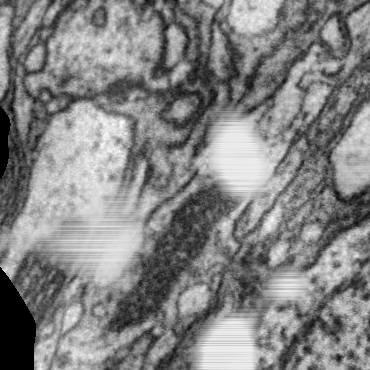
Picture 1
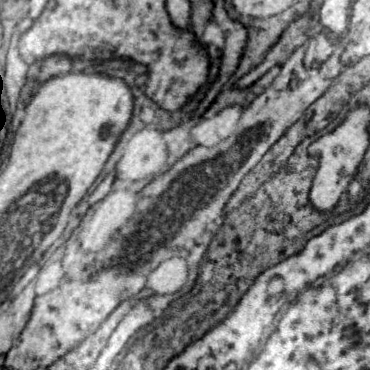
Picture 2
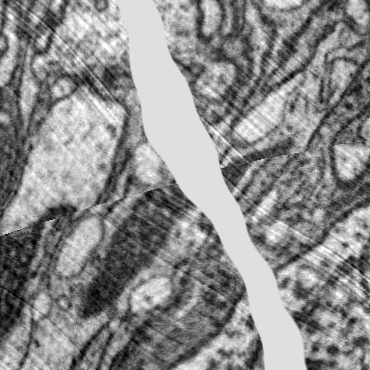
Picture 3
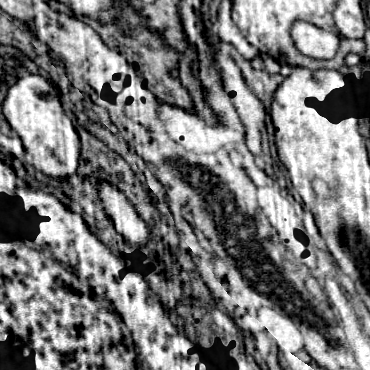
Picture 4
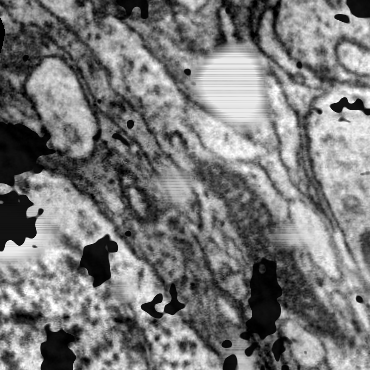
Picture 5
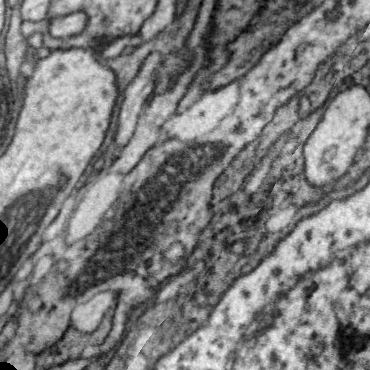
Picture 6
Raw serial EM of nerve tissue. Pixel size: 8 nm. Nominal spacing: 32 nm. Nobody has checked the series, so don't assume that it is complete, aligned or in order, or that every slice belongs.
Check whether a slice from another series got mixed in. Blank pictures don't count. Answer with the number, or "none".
none

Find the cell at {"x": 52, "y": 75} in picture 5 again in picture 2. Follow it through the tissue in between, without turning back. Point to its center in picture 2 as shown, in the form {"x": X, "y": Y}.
{"x": 340, "y": 151}

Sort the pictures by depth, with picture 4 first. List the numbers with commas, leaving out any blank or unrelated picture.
4, 5, 6, 1, 3, 2

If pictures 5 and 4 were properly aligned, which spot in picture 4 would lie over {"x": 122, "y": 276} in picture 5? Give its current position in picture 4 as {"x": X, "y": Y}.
{"x": 113, "y": 293}

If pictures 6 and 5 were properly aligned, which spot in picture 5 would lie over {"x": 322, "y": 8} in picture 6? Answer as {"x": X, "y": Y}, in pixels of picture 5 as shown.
{"x": 107, "y": 13}

